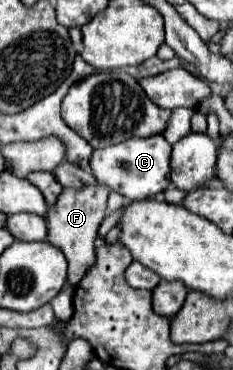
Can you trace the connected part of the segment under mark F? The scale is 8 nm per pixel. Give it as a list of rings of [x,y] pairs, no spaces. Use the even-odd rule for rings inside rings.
[[[104,184],[82,186],[82,188],[64,188],[58,202],[48,210],[48,242],[60,248],[68,260],[68,282],[72,286],[82,280],[82,272],[94,264],[94,240],[98,236],[98,226],[106,216],[106,200],[110,188]]]

